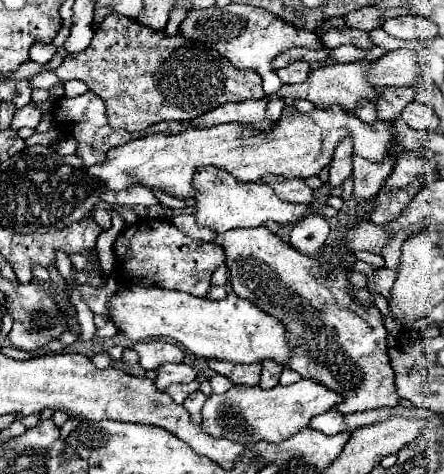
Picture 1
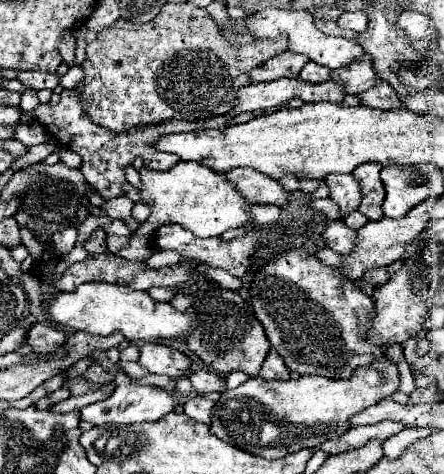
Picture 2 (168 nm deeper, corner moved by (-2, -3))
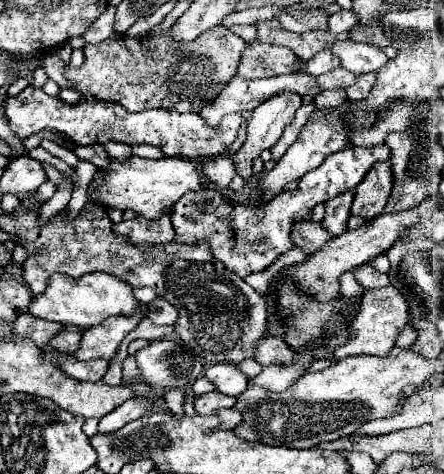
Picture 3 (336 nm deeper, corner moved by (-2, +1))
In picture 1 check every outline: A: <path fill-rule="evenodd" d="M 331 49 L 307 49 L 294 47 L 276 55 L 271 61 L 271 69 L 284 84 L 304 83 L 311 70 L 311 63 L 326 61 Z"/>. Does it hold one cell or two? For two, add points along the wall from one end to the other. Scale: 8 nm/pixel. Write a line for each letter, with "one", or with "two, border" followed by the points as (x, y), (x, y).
A: two, border (310, 63), (296, 60), (286, 66), (279, 67), (275, 71)

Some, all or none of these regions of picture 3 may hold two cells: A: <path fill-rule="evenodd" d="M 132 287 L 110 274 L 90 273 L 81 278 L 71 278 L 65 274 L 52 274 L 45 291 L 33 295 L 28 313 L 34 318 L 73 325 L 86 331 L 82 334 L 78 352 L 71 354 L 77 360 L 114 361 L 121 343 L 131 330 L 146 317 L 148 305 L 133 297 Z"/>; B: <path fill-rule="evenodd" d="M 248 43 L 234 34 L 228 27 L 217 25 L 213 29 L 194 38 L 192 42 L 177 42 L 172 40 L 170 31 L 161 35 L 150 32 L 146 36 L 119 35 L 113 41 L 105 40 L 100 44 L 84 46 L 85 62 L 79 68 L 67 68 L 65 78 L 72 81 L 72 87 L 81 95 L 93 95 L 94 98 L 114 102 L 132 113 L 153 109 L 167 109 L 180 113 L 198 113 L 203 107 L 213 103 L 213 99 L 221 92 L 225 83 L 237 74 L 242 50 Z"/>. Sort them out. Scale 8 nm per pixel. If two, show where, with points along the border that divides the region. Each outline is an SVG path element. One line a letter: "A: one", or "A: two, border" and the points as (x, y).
A: two, border (140, 303), (137, 311), (131, 316), (110, 316), (100, 324), (86, 329)
B: one

